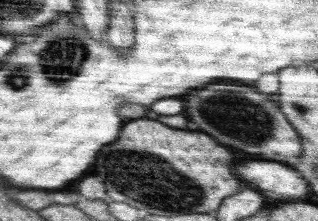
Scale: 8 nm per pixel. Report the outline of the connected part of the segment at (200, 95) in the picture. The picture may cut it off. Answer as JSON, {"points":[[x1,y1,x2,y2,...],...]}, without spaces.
{"points":[[211,84,201,90,193,90,183,98,187,120,195,122,208,136,237,152,255,154,259,159,269,158,280,163,301,155,301,140,296,128,285,118,278,102,269,100,269,94,255,92,249,86,239,84]]}

